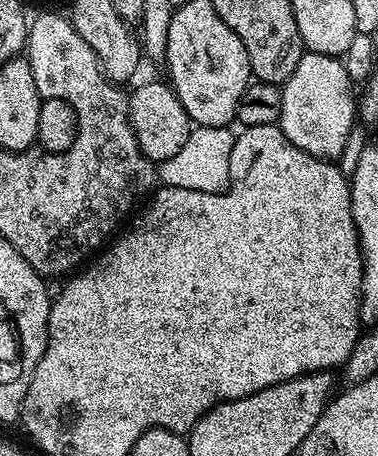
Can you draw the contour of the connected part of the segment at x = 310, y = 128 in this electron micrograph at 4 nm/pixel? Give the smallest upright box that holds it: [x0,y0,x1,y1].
[278,51,356,160]

